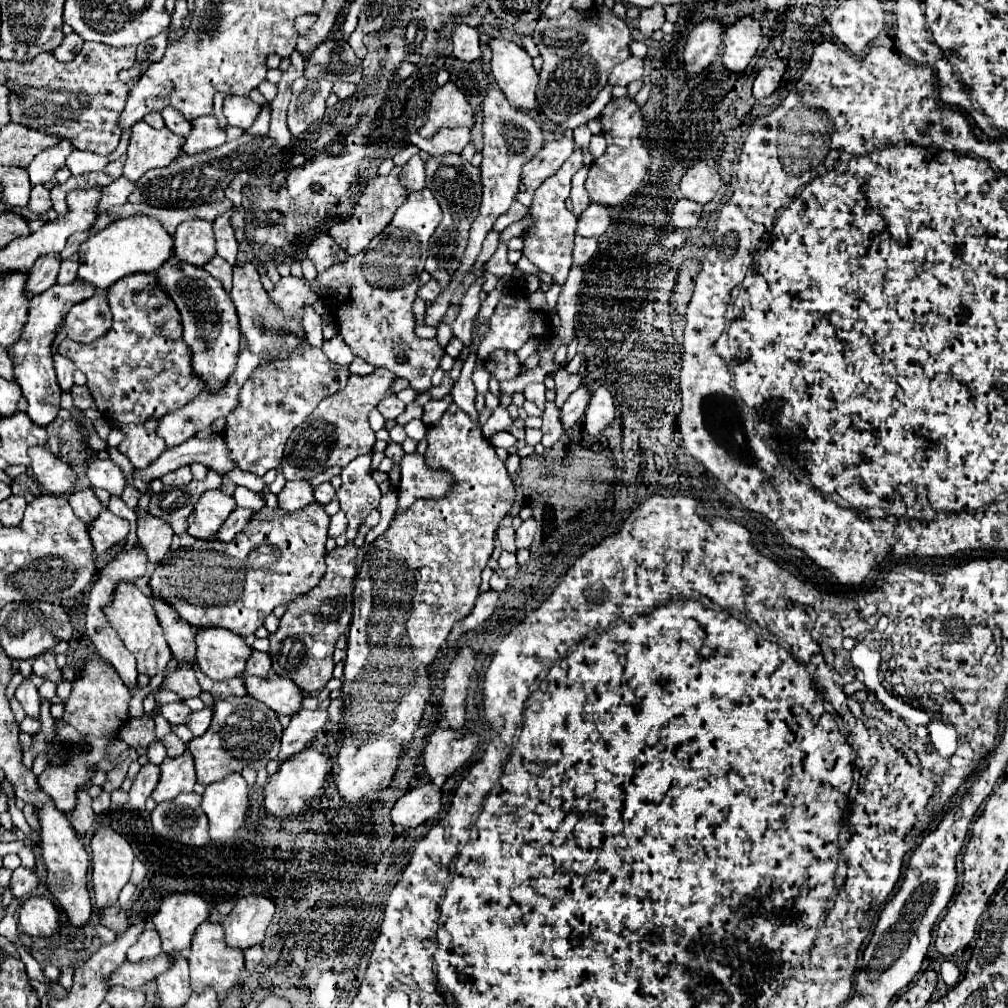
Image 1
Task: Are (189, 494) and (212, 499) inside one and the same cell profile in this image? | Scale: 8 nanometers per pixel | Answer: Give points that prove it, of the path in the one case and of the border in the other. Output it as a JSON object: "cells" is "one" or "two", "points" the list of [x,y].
{"cells":"two","points":[[187,531],[188,517],[190,516],[190,513],[193,512],[194,505],[199,501],[201,494],[203,492],[206,492],[207,490],[221,489]]}

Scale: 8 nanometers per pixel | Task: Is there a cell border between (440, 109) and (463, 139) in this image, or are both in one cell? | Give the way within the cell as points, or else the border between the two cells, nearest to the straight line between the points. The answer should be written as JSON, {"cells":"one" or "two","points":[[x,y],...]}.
{"cells":"two","points":[[417,131],[423,138],[430,138],[444,127],[465,127],[470,129]]}

